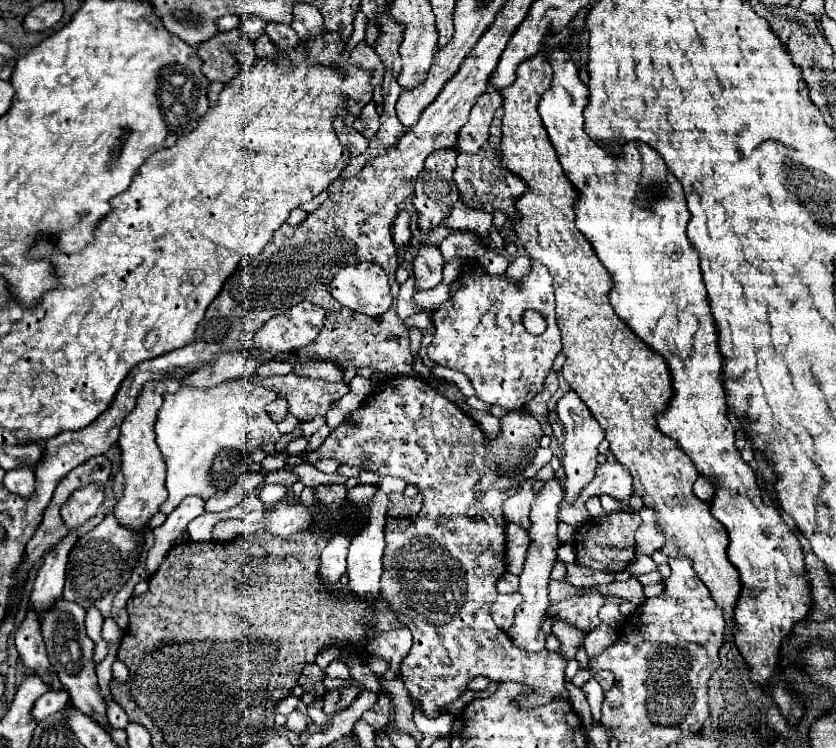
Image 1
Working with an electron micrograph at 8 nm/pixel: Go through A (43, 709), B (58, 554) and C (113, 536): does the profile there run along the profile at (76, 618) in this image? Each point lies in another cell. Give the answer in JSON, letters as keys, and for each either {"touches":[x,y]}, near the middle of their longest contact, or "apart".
{"A":{"touches":[68,693]},"B":{"touches":[51,605]},"C":{"touches":[74,602]}}

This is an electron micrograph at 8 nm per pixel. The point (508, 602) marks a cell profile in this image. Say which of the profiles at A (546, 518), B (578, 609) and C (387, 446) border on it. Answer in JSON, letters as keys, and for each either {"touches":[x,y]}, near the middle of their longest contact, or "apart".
{"A":{"touches":[516,610]},"B":"apart","C":{"touches":[492,616]}}

